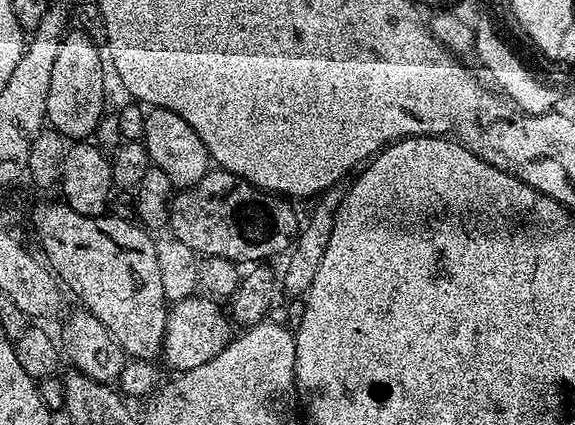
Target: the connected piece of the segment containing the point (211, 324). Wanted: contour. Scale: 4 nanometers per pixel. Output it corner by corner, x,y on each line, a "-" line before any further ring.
200,294
173,303
169,307
164,333
162,359
176,372
193,370
228,346
234,334
229,315
219,307
215,299

